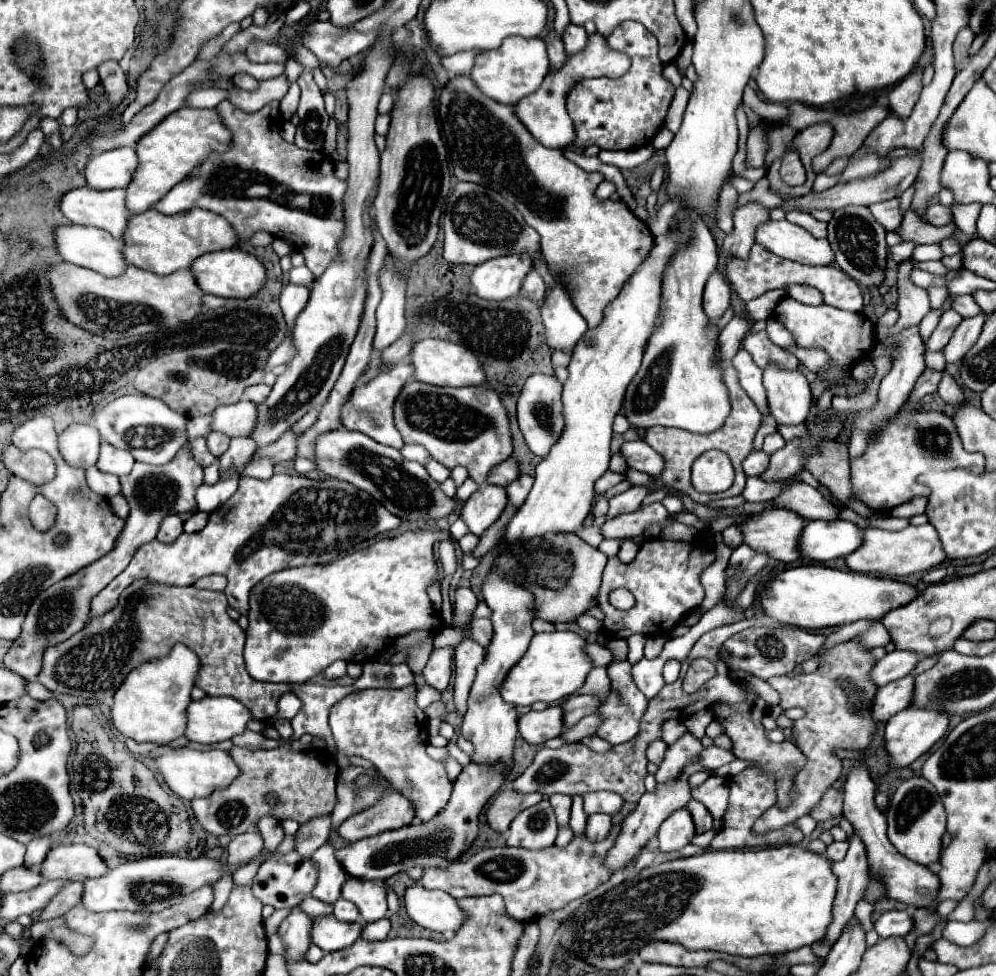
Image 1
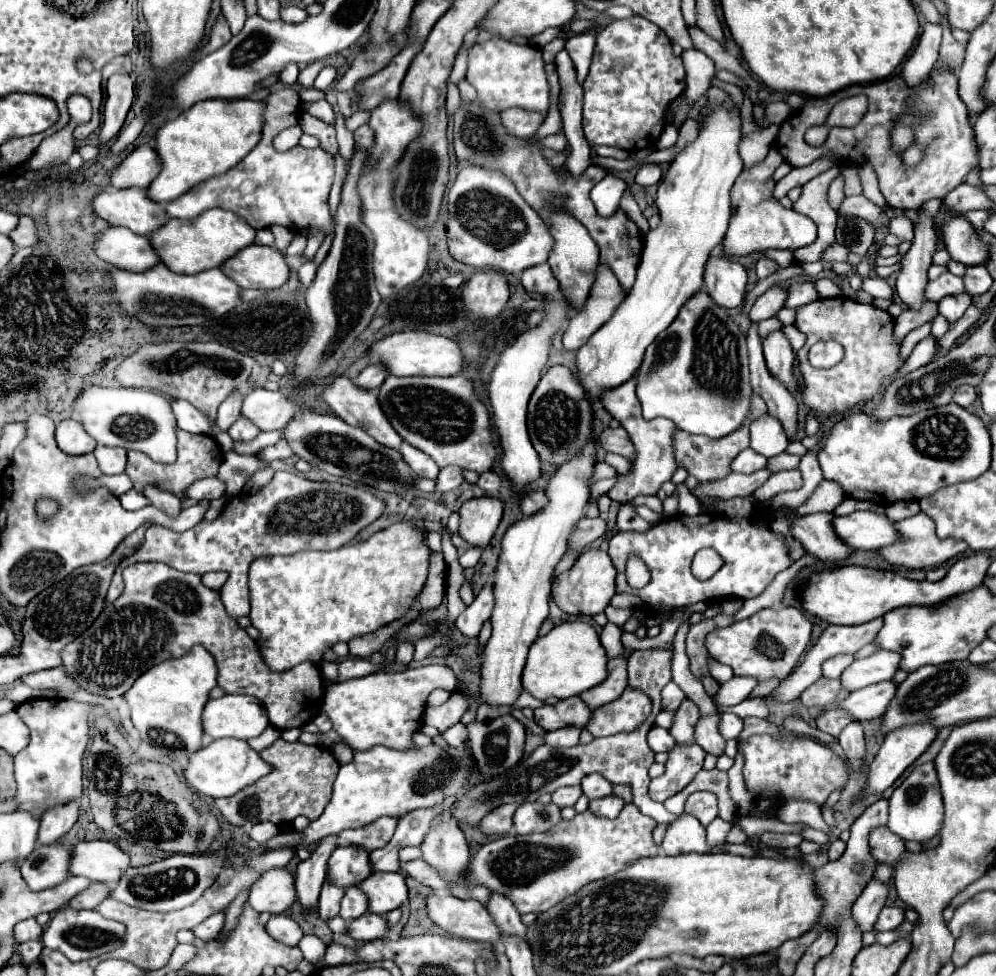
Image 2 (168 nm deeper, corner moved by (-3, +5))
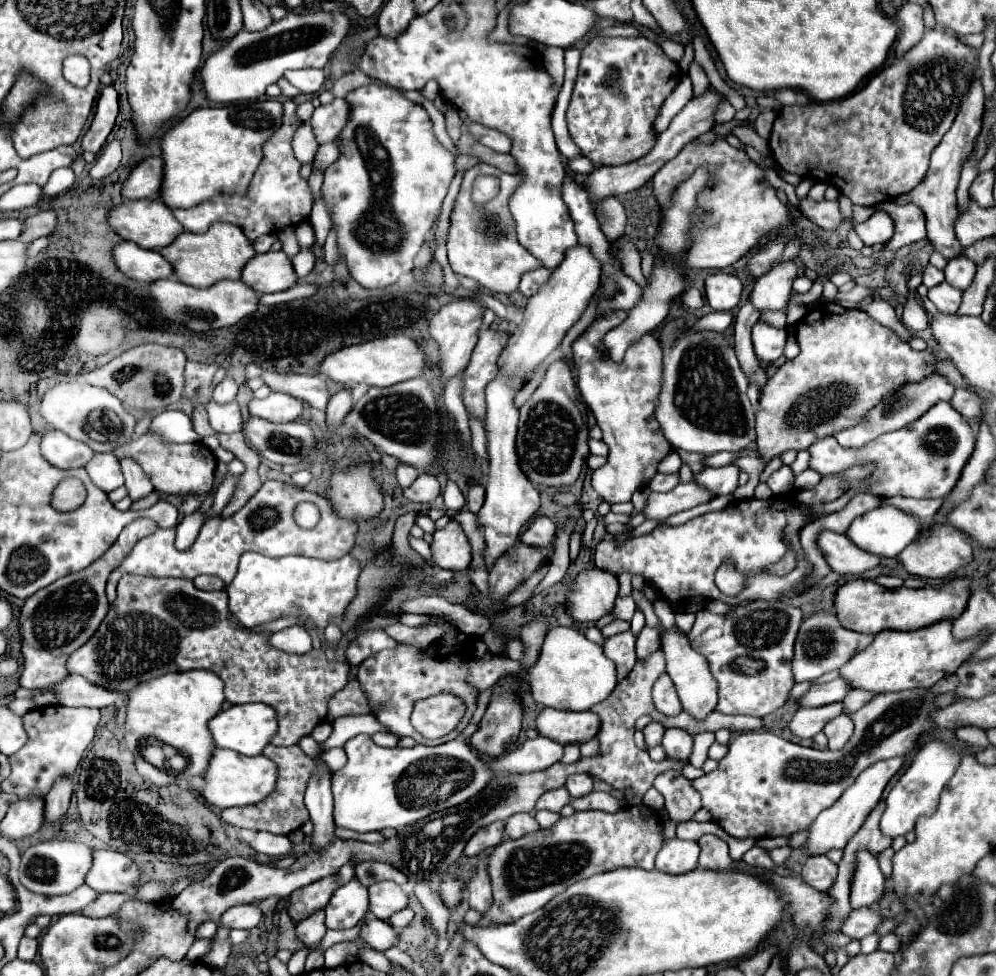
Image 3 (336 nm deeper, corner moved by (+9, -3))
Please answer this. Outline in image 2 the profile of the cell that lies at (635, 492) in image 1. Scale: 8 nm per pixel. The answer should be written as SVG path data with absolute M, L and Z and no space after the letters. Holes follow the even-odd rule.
M635 378L627 380L617 390L609 390L607 394L603 394L603 406L613 418L617 418L621 422L621 426L627 430L627 434L631 436L631 440L633 440L633 444L637 448L637 456L633 460L631 472L625 474L625 476L617 476L617 482L607 492L607 496L613 502L627 504L637 496L657 494L661 484L667 482L673 476L673 472L677 470L675 458L673 458L673 448L671 448L671 436L675 432L675 424L667 422L667 418L655 418L655 420L647 422L641 416L641 404L639 404L639 400L635 396Z

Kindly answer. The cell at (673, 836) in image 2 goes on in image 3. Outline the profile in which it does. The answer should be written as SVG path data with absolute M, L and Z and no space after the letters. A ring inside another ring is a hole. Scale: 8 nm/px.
M667 840L657 854L657 868L665 874L685 874L699 868L699 846L693 840Z

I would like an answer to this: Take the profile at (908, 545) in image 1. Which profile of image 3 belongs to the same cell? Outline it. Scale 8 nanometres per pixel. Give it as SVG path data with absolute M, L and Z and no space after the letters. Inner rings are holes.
M935 526L931 528L919 542L919 538L909 544L901 554L899 554L899 562L903 562L905 570L913 576L921 576L921 578L947 578L951 576L955 570L959 570L961 566L969 564L973 560L973 544L971 538L963 532L957 530L953 526Z

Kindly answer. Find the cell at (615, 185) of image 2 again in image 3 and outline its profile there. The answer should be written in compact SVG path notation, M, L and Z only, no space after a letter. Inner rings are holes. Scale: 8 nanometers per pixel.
M607 198L607 200L603 200L603 204L593 206L593 208L603 212L601 230L609 238L609 242L621 238L623 230L625 230L625 210L623 210L621 202L617 198Z

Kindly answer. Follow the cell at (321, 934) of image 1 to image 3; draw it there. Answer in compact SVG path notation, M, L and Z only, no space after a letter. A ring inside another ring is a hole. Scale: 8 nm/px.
M367 918L367 922L363 924L361 928L361 934L359 934L373 950L379 950L379 952L385 952L387 948L395 946L397 944L397 930L385 922L385 920L377 920L377 918Z

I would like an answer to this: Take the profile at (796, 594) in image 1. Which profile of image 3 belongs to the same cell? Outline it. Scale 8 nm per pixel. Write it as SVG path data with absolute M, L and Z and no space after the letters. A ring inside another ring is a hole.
M857 578L853 582L843 584L837 590L835 596L835 608L841 626L855 630L855 632L865 632L865 634L879 634L881 630L921 630L923 626L931 626L939 620L955 620L965 608L967 608L967 598L971 596L969 590L971 580L967 578L955 578L945 582L939 588L905 588L901 586L899 590L889 590L879 586L873 580L863 580Z

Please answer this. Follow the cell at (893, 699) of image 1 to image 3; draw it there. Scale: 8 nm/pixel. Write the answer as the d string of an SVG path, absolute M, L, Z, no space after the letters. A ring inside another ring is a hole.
M835 702L821 708L799 708L789 722L789 730L797 738L813 738L823 730L823 726L843 712L843 702Z

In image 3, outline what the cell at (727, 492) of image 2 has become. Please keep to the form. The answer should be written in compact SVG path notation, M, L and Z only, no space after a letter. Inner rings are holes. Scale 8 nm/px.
M695 482L679 484L669 492L651 492L647 496L647 504L643 508L643 514L647 520L665 520L671 514L677 514L681 510L689 510L697 504L709 502L713 494L709 490L703 490Z

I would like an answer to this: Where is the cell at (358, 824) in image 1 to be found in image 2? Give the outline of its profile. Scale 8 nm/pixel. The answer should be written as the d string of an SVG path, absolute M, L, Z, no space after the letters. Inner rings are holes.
M379 818L379 822L371 822L371 826L361 826L359 830L343 830L343 834L339 834L339 846L363 846L365 850L377 850L383 848L395 828L397 828L399 818Z

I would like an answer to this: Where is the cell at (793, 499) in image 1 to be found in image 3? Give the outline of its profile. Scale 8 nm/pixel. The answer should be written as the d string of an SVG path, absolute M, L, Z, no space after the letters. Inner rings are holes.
M781 466L777 472L771 474L771 478L767 480L767 486L773 490L775 496L783 496L783 494L789 494L795 486L793 486L793 470L789 466Z

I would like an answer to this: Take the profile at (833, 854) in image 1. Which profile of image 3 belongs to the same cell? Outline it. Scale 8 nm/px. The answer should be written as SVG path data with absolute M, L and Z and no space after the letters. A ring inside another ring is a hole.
M827 856L807 858L807 862L803 864L803 870L801 870L801 876L809 886L813 886L821 892L827 892L835 884L837 866Z

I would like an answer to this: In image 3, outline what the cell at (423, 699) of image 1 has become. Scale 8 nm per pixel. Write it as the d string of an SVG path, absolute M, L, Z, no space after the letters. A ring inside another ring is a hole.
M409 536L409 543L410 546L427 562L427 564L431 567L433 567L433 564L431 562L431 548L430 545L424 540L424 539L416 539L413 536Z

